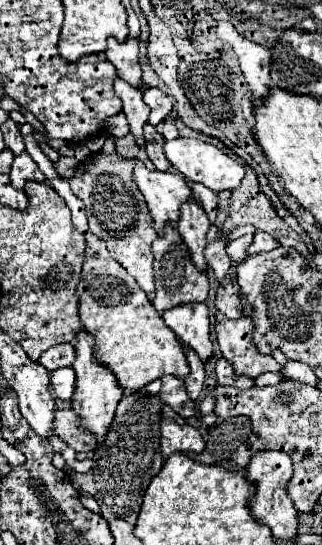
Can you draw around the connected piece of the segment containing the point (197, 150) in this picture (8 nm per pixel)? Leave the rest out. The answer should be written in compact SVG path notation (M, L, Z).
M175 138L171 142L165 142L165 154L169 162L191 182L201 182L207 188L221 192L221 190L233 190L241 184L245 176L245 168L237 164L233 158L229 158L225 152L221 152L217 146L209 142L201 142L197 138Z

